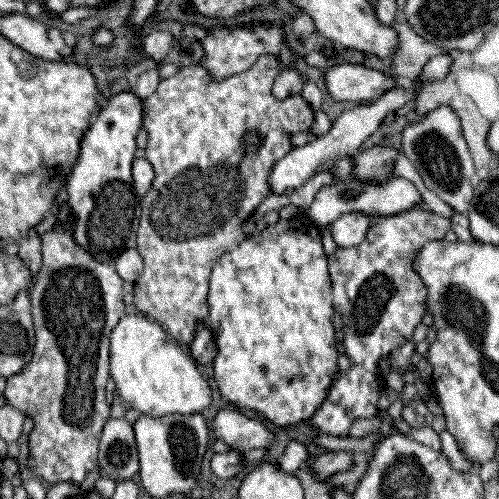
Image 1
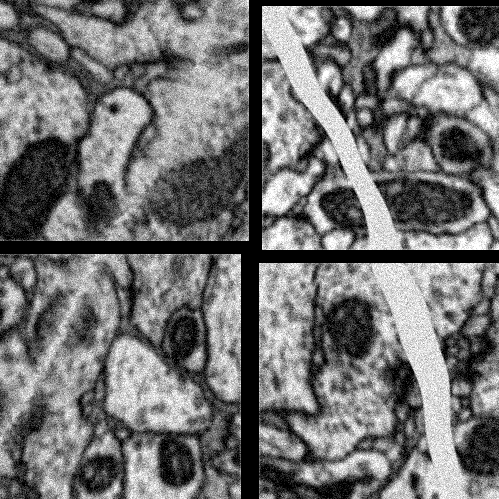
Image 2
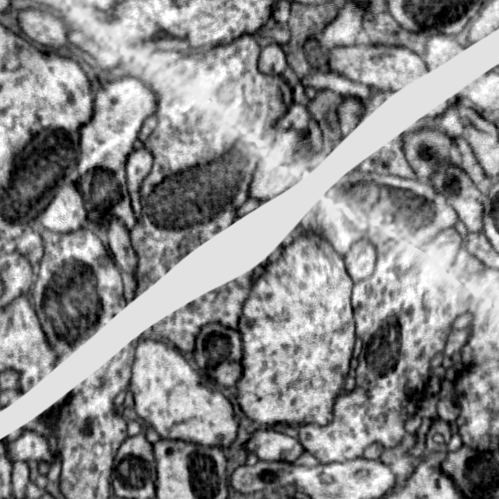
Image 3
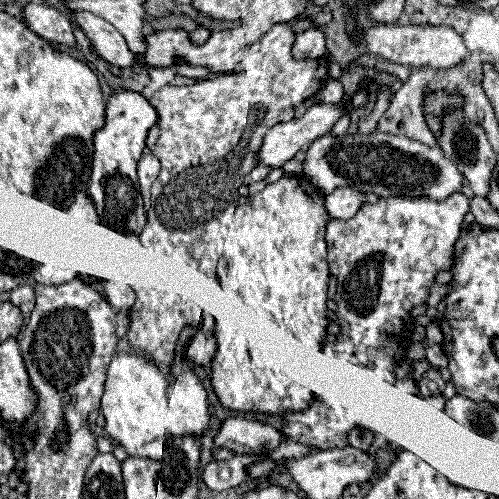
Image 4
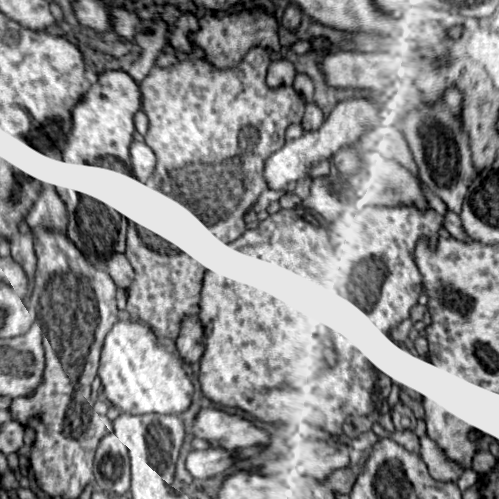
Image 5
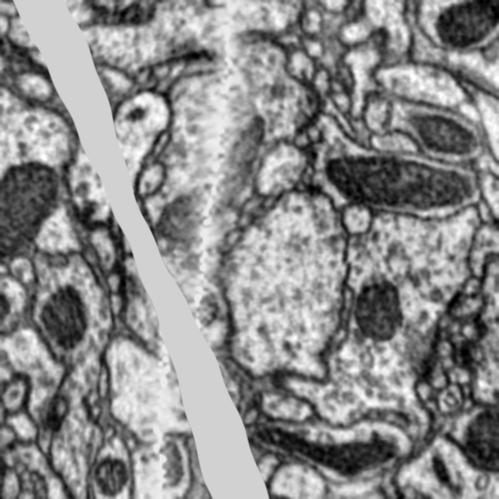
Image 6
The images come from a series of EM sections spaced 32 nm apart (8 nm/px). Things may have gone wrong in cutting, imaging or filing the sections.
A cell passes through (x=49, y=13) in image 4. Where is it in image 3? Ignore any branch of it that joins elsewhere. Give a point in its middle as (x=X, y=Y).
(x=44, y=29)

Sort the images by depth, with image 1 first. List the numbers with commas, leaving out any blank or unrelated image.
1, 5, 4, 3, 2, 6

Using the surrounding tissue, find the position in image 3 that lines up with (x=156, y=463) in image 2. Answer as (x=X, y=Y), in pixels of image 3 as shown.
(x=187, y=476)

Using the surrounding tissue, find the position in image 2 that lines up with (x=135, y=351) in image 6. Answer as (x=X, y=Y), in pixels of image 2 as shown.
(x=142, y=350)

